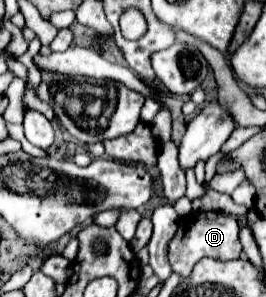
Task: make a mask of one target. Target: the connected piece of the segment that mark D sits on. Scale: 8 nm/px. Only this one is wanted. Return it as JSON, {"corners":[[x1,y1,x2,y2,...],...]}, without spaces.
{"corners":[[197,212,189,216,189,224,183,222,169,246,169,262,173,272,181,274,183,278,191,274,193,266,201,258,215,258,215,260,235,260,241,258,241,244,239,244,239,222,237,218,225,212]]}

